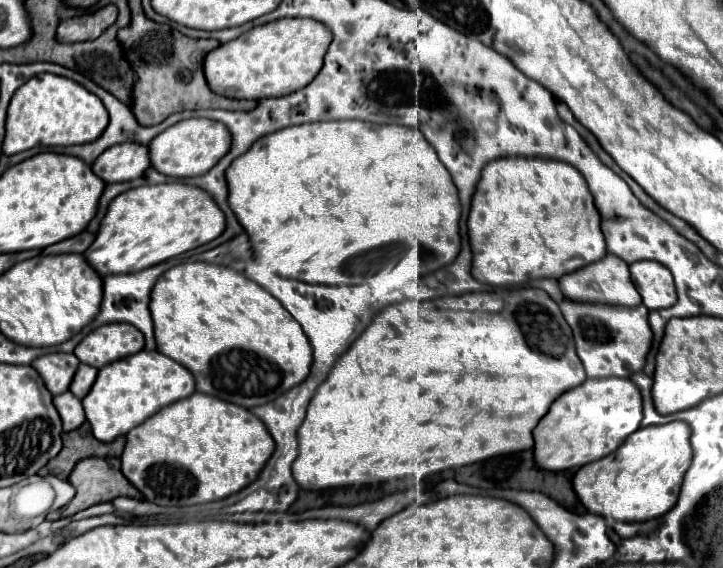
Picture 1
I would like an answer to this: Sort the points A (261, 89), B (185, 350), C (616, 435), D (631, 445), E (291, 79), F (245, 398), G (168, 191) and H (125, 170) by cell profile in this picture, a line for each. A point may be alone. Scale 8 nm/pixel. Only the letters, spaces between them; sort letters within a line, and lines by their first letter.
A E
B F
C
D
G
H

